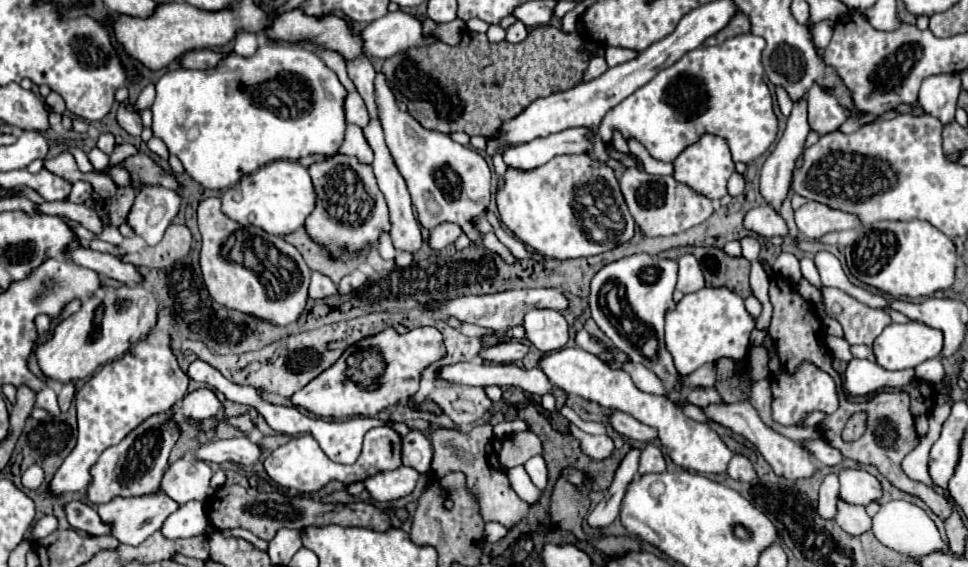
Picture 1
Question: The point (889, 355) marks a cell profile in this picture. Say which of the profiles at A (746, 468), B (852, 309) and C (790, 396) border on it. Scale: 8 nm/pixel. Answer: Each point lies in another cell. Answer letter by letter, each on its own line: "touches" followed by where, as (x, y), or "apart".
A: apart
B: touches (879, 334)
C: apart

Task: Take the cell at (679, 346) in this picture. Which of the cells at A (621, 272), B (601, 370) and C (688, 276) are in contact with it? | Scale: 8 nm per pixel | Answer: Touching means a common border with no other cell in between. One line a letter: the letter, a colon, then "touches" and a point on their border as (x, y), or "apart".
A: touches (665, 343)
B: apart
C: touches (693, 292)

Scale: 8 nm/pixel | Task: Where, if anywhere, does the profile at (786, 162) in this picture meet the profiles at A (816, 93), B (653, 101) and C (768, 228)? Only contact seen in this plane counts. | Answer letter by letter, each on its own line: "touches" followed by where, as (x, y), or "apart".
A: touches (807, 114)
B: touches (772, 146)
C: touches (771, 207)

